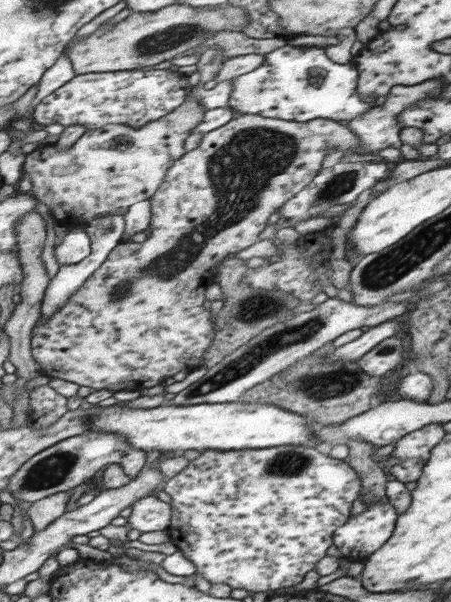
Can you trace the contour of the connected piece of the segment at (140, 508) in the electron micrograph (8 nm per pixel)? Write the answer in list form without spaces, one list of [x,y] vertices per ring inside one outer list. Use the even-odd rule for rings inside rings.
[[[157,496],[140,499],[131,507],[128,526],[142,534],[167,530],[170,527],[172,508],[170,504],[162,502]]]

